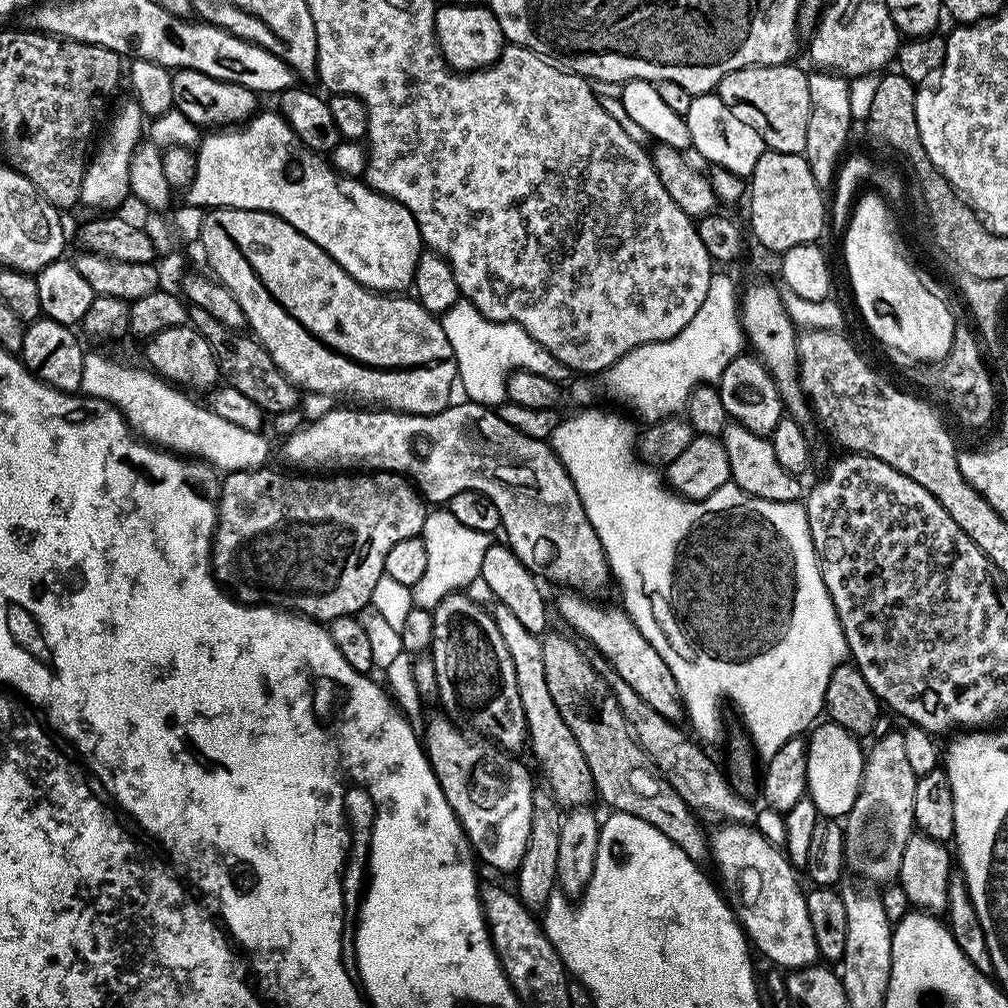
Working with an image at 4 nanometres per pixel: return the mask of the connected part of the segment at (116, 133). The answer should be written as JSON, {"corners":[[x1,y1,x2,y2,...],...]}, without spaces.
{"corners":[[134,102,124,104,112,116,112,121,108,124,108,133,104,136,104,141,95,149,94,155,88,161,88,169,82,178,82,194,81,201,86,205,89,204,92,208,110,208,106,210,116,210,124,199,129,199,131,189,131,172,132,156,135,154,137,148,142,143,142,137,146,132,146,117,144,111]]}

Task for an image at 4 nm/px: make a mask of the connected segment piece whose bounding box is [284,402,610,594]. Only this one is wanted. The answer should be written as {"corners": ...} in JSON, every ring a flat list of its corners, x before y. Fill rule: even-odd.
{"corners":[[471,402,456,403,449,403,447,408,433,416,369,410,364,406,332,408,317,420,310,421,305,428,298,429,285,442,284,456,296,467,293,469,308,474,340,474,345,470,406,474,425,501,432,503,433,500,432,504,436,506,447,505,450,497,462,494,462,490,481,492,498,506,502,532,508,535,508,547,537,577,564,584,560,586,581,594,596,594,592,592,606,587,608,580,610,584,608,555,604,553,594,526,590,526,590,518,586,518,582,498,578,498,578,490,563,462,556,456,555,447,548,440,535,440,507,425,491,407]]}

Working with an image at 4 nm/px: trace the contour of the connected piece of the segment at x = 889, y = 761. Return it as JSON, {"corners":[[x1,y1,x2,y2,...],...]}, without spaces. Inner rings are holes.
{"corners":[[893,730,875,741,877,744,867,749,864,758,864,773,860,779,858,798,847,809,848,817,843,817,844,826,844,858,849,865,857,868,865,881,876,886,887,886,899,877,902,866,902,852,906,850,906,842,914,834,916,819,914,818,914,786,917,776,910,770,910,757,906,755,906,742,903,731]]}

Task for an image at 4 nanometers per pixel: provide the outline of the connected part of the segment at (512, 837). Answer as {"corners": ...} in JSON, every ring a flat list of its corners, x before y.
{"corners":[[437,714,425,726,424,732,422,728,422,743,425,752,428,753,434,774,442,786,442,794,446,802,450,802,458,822,468,835,473,853,481,861,484,859,490,867,497,868,500,872,515,873,522,862,522,854,526,854,526,841,530,838,534,783,532,784,532,776,528,773,527,766,522,761,516,760,520,758,505,752,491,740,465,734,443,714]]}

